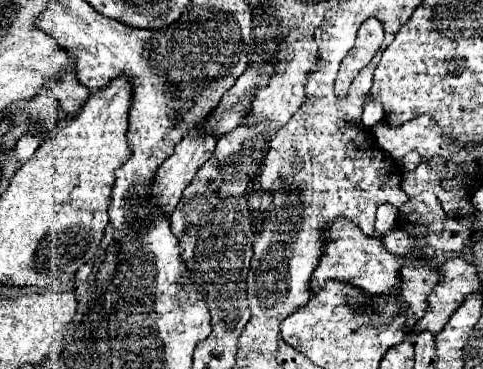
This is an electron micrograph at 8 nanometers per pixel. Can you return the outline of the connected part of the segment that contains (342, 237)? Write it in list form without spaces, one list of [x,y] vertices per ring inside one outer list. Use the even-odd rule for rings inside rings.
[[[333,220],[329,228],[325,228],[325,248],[321,254],[321,260],[311,276],[309,288],[311,294],[317,294],[321,290],[321,284],[327,280],[341,280],[347,284],[353,284],[361,288],[367,294],[397,294],[397,284],[399,284],[399,268],[407,262],[401,258],[395,258],[389,254],[379,238],[367,238],[357,226],[353,226],[349,220]]]

